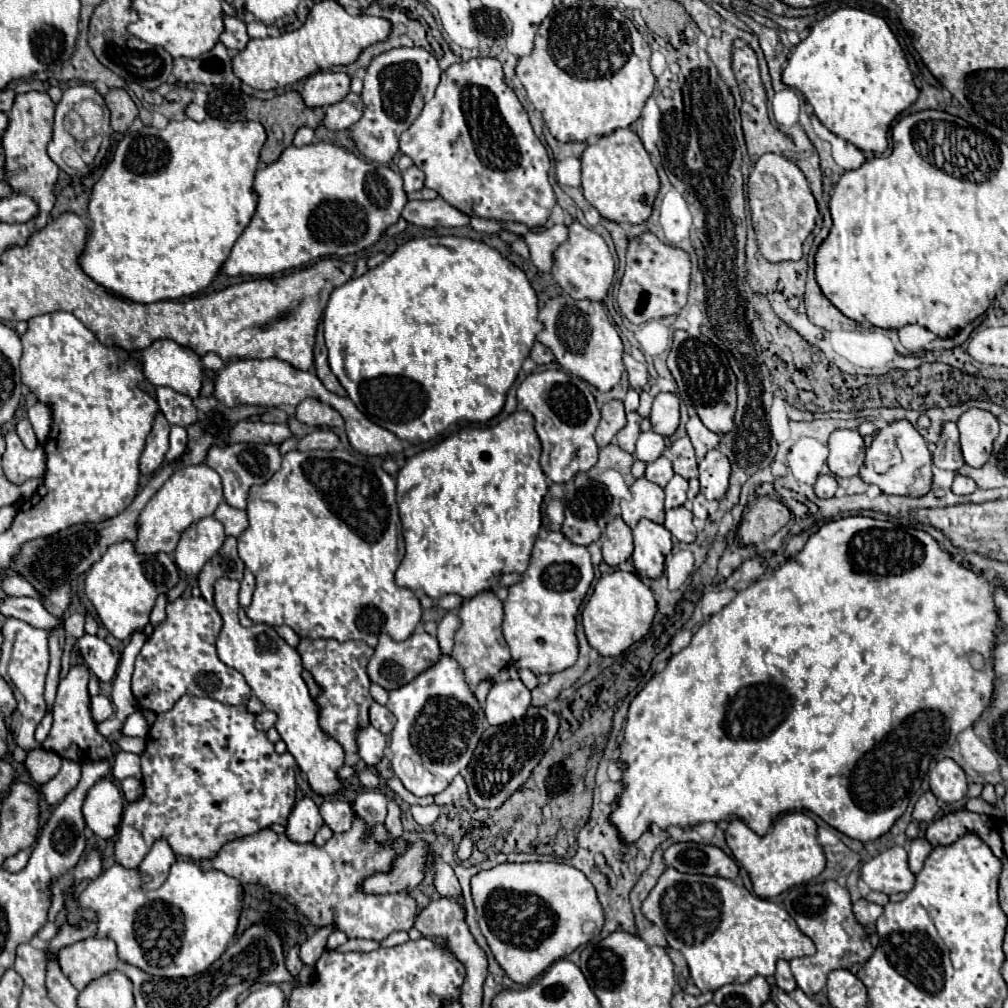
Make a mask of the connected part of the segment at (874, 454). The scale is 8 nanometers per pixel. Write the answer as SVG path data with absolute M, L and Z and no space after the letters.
M905 419L889 423L875 435L865 437L865 463L859 469L859 477L865 483L877 485L887 495L923 497L931 491L933 457L927 449L927 441L921 433Z

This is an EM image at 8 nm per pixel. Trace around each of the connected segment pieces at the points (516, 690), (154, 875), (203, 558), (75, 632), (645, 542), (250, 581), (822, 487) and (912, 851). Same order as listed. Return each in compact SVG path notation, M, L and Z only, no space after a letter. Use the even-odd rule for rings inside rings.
M509 679L495 683L487 695L485 715L491 725L513 722L525 715L531 703L531 691L521 683L521 679Z
M163 839L157 841L157 843L151 847L151 851L147 853L147 857L141 861L141 865L137 867L137 871L139 871L141 875L145 875L145 877L151 875L151 881L143 883L141 887L143 887L145 891L161 887L161 883L167 879L169 867L175 863L175 859L177 859L177 857L173 855L173 849L169 847L169 843L165 843Z
M205 517L193 523L183 535L175 549L175 563L181 573L195 577L203 565L217 555L225 541L223 523L215 517Z
M73 613L65 619L65 633L67 633L67 645L73 645L75 639L79 639L85 633L85 615Z
M641 519L633 529L635 551L633 565L641 577L657 579L665 567L665 555L671 553L671 533L649 519Z
M247 569L247 571L245 571L245 577L243 577L243 581L241 581L241 595L239 595L243 607L249 607L249 605L251 605L251 595L253 595L253 591L255 591L255 577L253 577L253 573Z
M821 475L817 477L817 483L815 483L815 495L821 497L821 499L827 499L827 497L833 497L835 491L837 491L837 481L833 475Z
M917 837L917 839L911 841L911 845L909 845L909 849L907 849L911 873L917 875L917 873L921 871L921 867L923 867L923 863L925 863L925 859L927 859L927 855L929 855L931 849L933 849L933 847L929 845L929 841L927 841L925 837Z

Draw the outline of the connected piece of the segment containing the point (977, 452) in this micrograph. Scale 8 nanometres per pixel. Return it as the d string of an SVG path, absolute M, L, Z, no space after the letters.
M969 409L957 421L961 433L961 449L965 463L971 467L983 467L989 461L991 445L999 433L999 423L989 411Z

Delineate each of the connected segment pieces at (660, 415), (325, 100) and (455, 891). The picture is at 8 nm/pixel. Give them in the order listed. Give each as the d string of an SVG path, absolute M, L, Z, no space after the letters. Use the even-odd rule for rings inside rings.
M659 393L653 401L649 419L655 433L671 437L679 427L679 399L673 393Z
M333 71L313 73L301 89L301 97L307 107L329 107L341 101L347 93L349 93L349 75Z
M439 857L435 859L435 887L439 891L439 895L443 897L449 897L449 895L461 895L461 887L459 887L459 881L453 873L453 869L443 863Z

